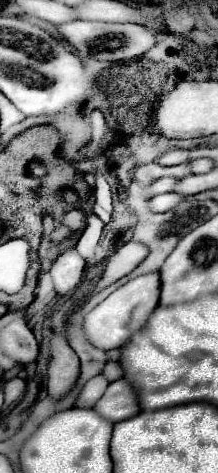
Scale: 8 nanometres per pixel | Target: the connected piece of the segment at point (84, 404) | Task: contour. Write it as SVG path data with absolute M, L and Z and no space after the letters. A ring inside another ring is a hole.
M96 375L96 377L92 377L92 379L82 387L82 391L80 391L80 395L78 395L74 407L90 409L90 407L104 395L106 387L108 387L108 381L104 379L104 375Z

